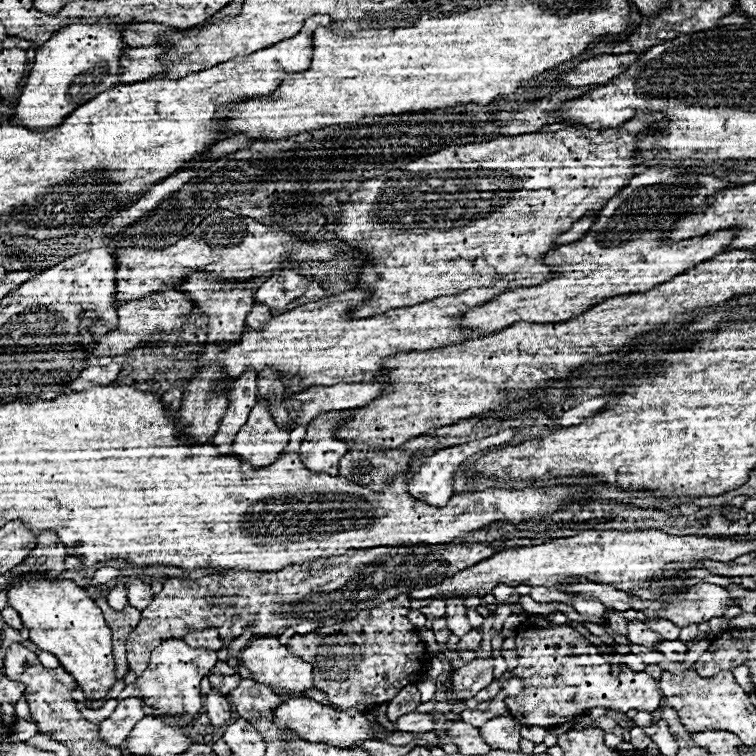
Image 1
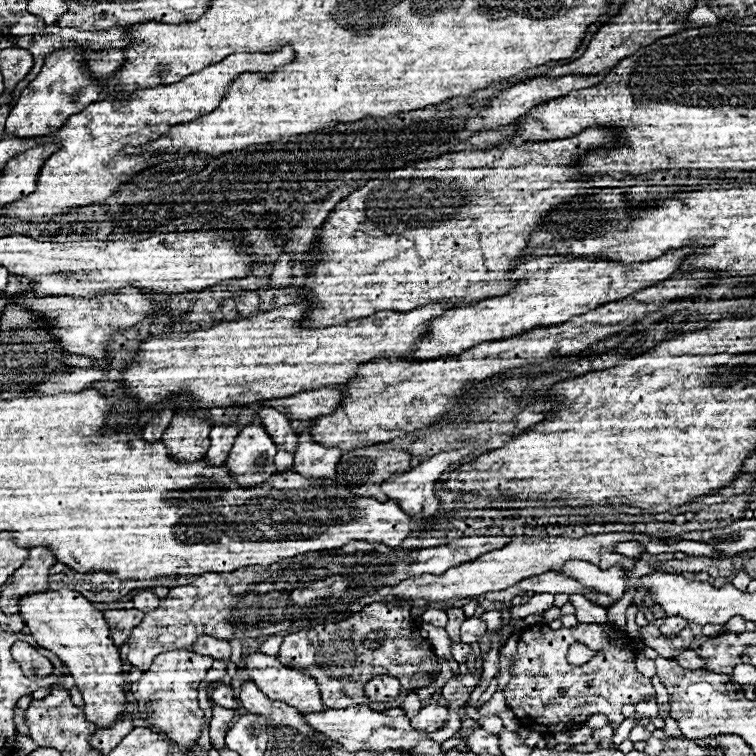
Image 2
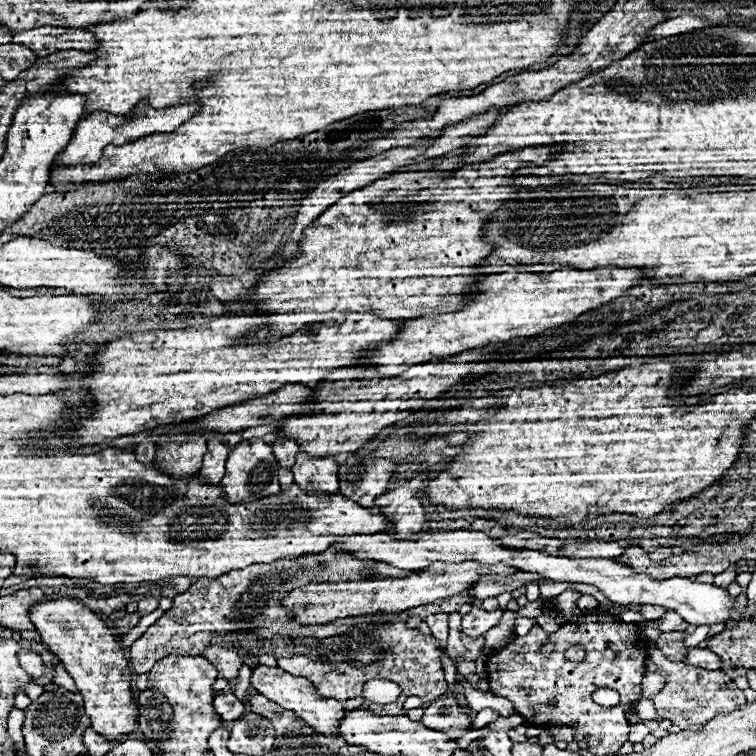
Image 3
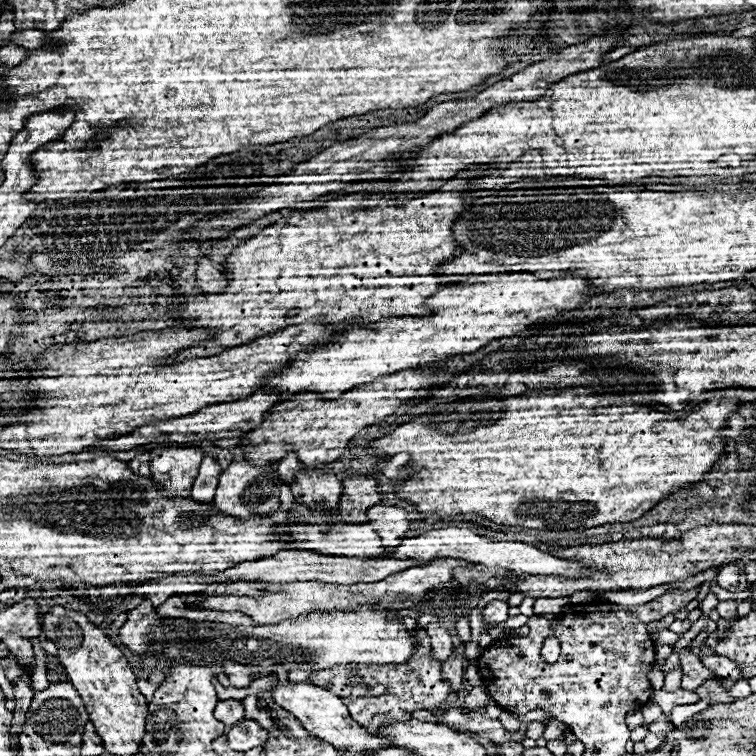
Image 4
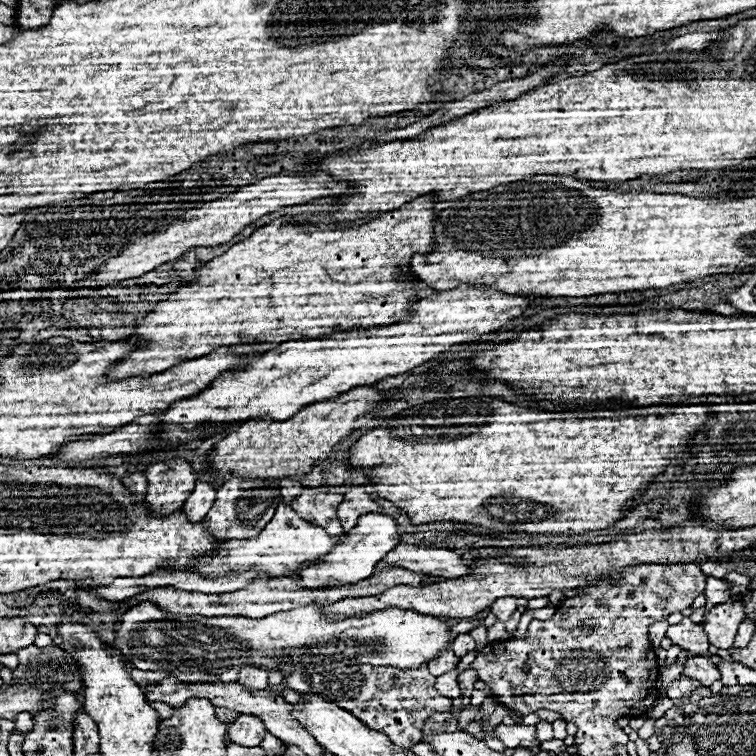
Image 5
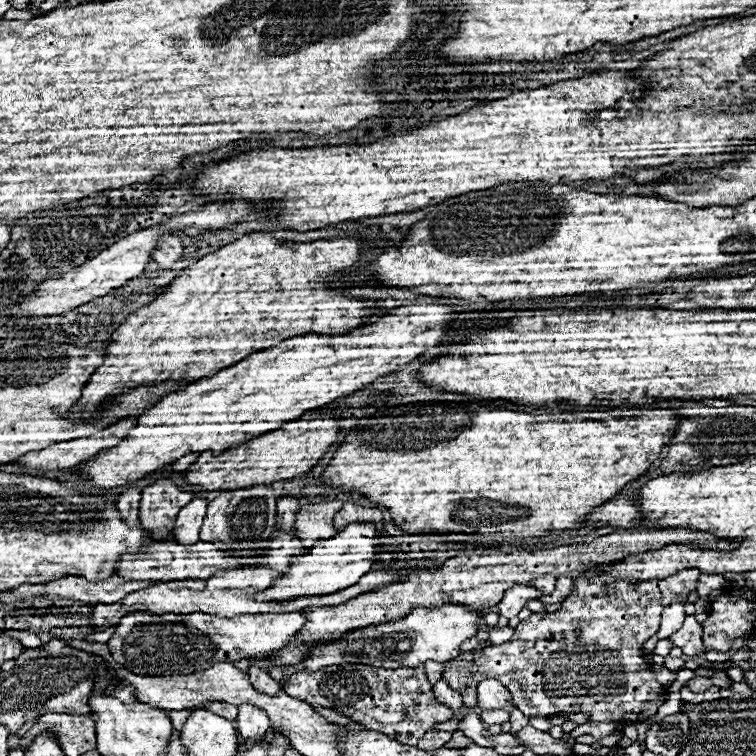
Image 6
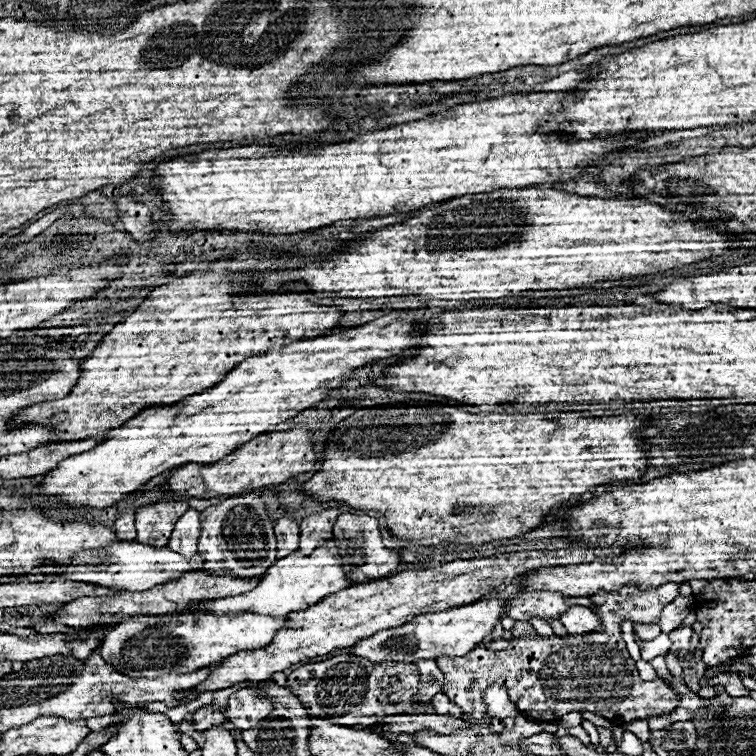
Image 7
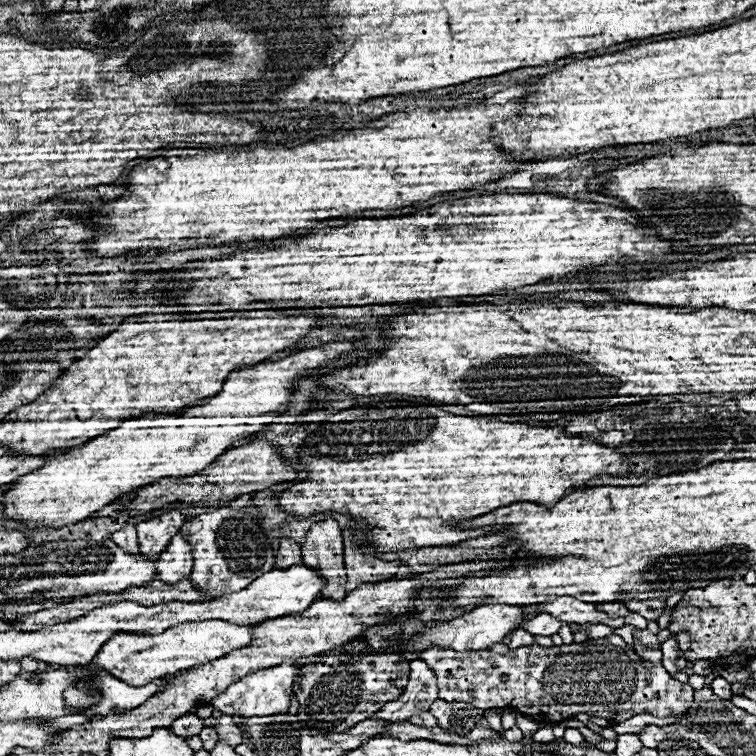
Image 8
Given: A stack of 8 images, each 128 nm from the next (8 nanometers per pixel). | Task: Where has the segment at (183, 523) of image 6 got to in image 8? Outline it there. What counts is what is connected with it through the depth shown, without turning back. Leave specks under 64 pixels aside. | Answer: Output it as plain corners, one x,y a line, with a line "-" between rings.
182,530
176,532
168,544
168,548
158,558
158,580
166,580
168,584
190,576
194,558
192,546
184,540

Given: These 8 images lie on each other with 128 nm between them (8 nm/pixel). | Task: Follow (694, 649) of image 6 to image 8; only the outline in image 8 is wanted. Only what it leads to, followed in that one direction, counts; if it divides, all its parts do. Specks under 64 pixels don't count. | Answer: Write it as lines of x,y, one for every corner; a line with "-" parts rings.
668,638
668,640
662,644
660,650
662,650
662,666
664,666
670,674
678,672
678,668
676,668
676,660
678,660
678,652
680,652
678,642
676,642
674,638

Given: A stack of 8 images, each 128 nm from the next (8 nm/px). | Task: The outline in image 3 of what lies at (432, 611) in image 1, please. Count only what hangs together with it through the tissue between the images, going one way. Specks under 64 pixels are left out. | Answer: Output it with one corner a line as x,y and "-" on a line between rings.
432,614
432,616
426,616
424,622
430,626
432,636
444,646
448,638
448,614

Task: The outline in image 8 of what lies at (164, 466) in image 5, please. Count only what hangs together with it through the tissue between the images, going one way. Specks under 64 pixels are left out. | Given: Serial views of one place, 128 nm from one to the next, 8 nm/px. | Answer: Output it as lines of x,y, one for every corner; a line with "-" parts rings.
168,510
162,516
138,522
136,530
138,530
140,552
146,552
146,556
154,556
158,560
158,556
166,550
170,536
174,536
174,532
178,532
182,524
184,516
180,514
180,510

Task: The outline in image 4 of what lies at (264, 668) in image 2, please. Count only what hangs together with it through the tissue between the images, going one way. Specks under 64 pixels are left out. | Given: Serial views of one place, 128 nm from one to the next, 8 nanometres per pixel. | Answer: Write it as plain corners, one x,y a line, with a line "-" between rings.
276,678
276,686
270,688
270,692
272,692
272,700
280,708
294,714
300,720
300,724
312,736
316,736
320,740
326,740
328,744
332,744
338,750
376,752
376,750
388,748
388,744
384,740
376,740
376,736
370,736
356,720
352,720
352,716
348,714
346,704
326,688
320,688
320,686
314,686
314,684
308,684
308,682
290,682
290,680
280,682

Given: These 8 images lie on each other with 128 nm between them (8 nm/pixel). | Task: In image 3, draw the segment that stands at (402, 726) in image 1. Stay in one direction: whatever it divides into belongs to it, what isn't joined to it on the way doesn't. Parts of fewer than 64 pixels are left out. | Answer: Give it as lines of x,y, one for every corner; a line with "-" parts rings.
452,696
440,698
434,704
430,704
428,708
424,708
424,716
420,718
420,722
426,728
434,728
434,730
446,732
454,740
460,738
472,726
472,718
468,714
460,712
458,702

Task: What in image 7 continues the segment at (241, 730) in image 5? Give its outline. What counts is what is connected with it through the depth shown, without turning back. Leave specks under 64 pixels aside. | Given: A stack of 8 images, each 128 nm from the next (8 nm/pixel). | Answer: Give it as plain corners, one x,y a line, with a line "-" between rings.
250,686
250,688
242,688
234,692
226,708
228,708
228,718
234,724
234,728
250,730
256,726
256,722
268,718
274,706
268,700
262,700
256,694
254,686

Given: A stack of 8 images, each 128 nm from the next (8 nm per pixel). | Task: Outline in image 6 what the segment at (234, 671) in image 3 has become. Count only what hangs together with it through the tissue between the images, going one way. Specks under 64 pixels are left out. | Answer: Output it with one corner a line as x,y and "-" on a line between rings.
250,666
250,668
248,668
248,678
250,678
252,686
254,686
258,692
264,692
264,694
276,694
276,692
282,688
280,682
272,680
272,678
268,676
268,672
264,672
264,670
256,668
256,666

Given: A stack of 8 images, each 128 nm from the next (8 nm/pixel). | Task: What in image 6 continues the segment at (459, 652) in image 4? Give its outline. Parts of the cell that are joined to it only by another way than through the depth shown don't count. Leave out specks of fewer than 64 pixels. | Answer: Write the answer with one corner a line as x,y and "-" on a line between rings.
438,680
434,684
434,694
436,694
436,700
440,704
446,704
446,706
450,706
454,710
462,708
462,696
460,696
460,692
456,692
454,688
450,688
450,684
446,680

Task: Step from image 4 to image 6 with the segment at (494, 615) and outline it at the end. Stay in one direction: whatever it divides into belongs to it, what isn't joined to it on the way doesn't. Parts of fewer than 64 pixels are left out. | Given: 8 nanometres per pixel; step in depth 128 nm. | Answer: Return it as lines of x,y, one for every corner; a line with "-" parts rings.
534,586
508,588
508,592
504,594
504,598
498,604
498,614
506,616
506,618
514,618
514,616
520,614
520,610
524,608
524,604
528,600
534,600
538,596
542,596
542,592
538,588
534,588

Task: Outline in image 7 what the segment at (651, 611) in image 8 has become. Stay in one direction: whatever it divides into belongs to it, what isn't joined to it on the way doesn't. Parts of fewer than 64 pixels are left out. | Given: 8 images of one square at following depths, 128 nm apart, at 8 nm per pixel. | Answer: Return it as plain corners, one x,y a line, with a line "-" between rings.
676,582
662,584
658,588
622,586
612,592
600,590
590,596
592,612
598,614
602,622
600,630
566,636
524,634
520,638
512,638
510,646
500,652
474,648
466,656
454,660
440,656
436,658
436,664
444,674
442,692
450,696
464,714
474,718
480,716
478,700
484,688
496,682
504,684
518,710
536,722
556,722
568,712
584,710
620,724
668,714
680,704
678,696
662,678
652,682
640,680
636,662
624,646
620,624
626,620
634,624
656,624
662,608
676,596
680,596
680,584

